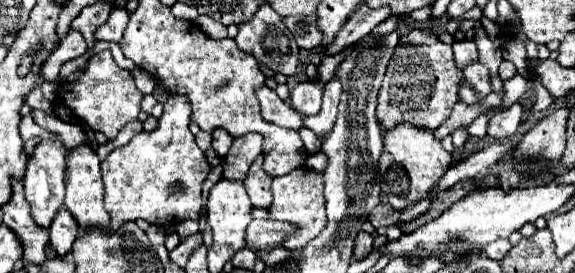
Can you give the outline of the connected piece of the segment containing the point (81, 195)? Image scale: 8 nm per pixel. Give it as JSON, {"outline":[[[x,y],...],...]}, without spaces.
{"outline":[[[76,146],[66,154],[66,198],[64,206],[72,212],[76,222],[86,228],[86,226],[110,226],[108,212],[102,206],[102,196],[104,196],[104,182],[100,174],[100,160],[98,154],[94,152],[92,146]]]}

